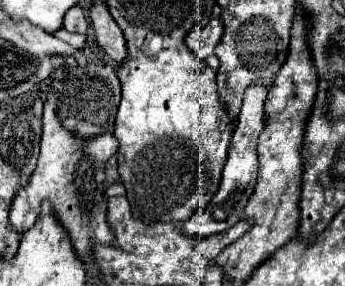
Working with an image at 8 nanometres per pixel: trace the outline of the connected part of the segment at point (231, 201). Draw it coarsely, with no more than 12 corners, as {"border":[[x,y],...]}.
{"border":[[264,86],[244,92],[218,192],[182,224],[200,240],[240,220],[256,184]]}

